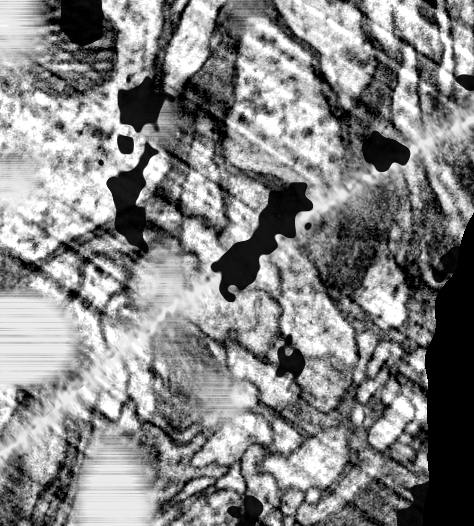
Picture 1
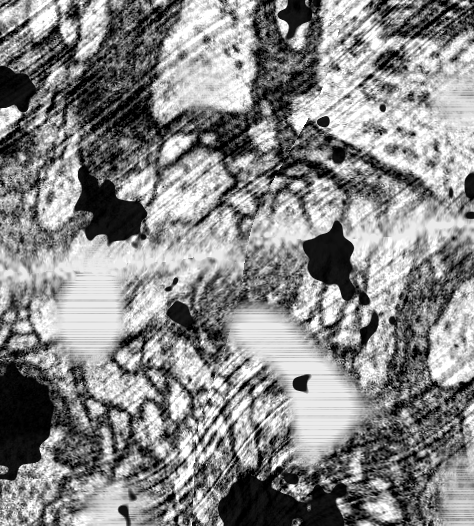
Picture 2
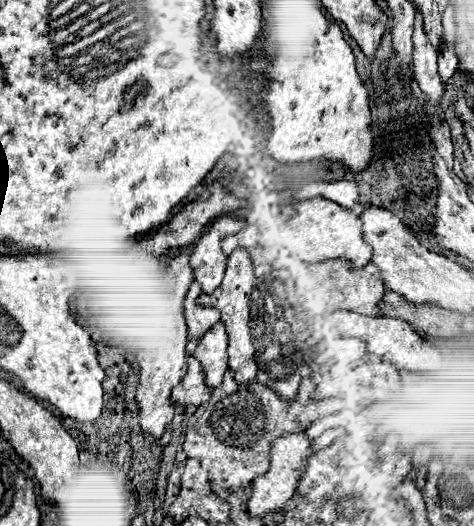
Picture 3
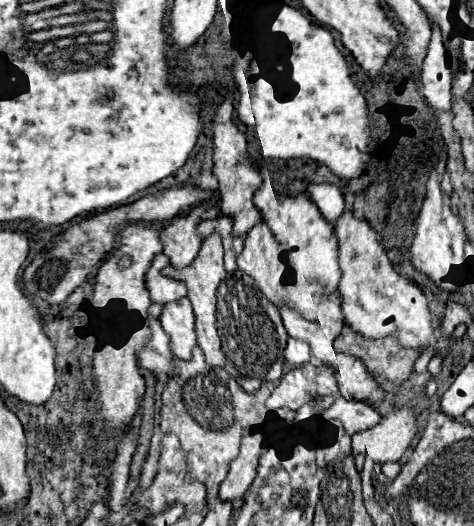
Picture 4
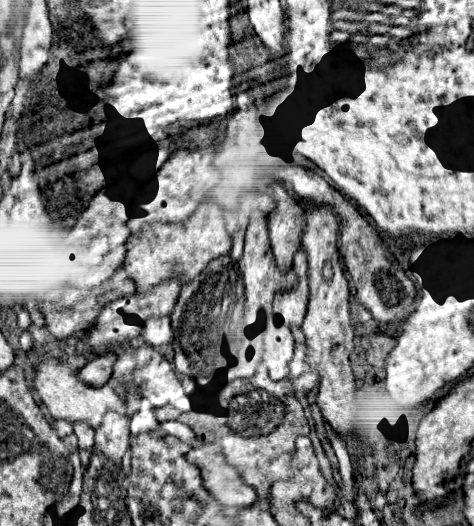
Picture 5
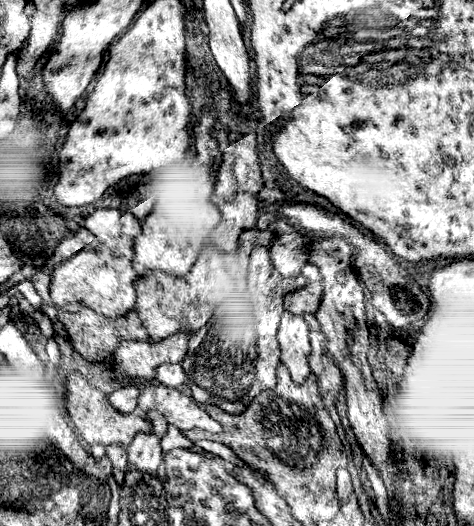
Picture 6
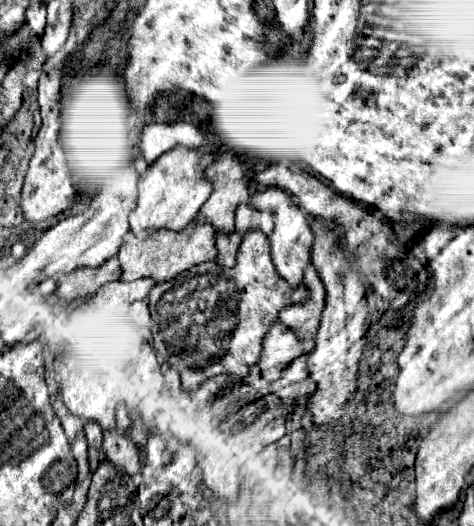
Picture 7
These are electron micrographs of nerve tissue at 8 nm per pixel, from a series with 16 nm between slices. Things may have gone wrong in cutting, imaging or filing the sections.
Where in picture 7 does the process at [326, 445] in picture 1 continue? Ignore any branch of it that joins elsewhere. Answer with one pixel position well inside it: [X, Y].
[83, 394]

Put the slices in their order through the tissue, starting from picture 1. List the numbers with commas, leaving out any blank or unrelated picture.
1, 6, 5, 4, 2, 3, 7

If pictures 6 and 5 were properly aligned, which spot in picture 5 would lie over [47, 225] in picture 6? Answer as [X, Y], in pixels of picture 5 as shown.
[85, 175]

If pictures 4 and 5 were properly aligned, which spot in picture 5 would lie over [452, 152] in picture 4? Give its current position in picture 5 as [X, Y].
[12, 129]

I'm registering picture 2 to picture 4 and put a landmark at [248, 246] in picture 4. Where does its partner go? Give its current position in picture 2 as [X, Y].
[233, 224]

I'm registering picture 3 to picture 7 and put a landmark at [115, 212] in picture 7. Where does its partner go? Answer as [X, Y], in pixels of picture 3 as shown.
[388, 246]

